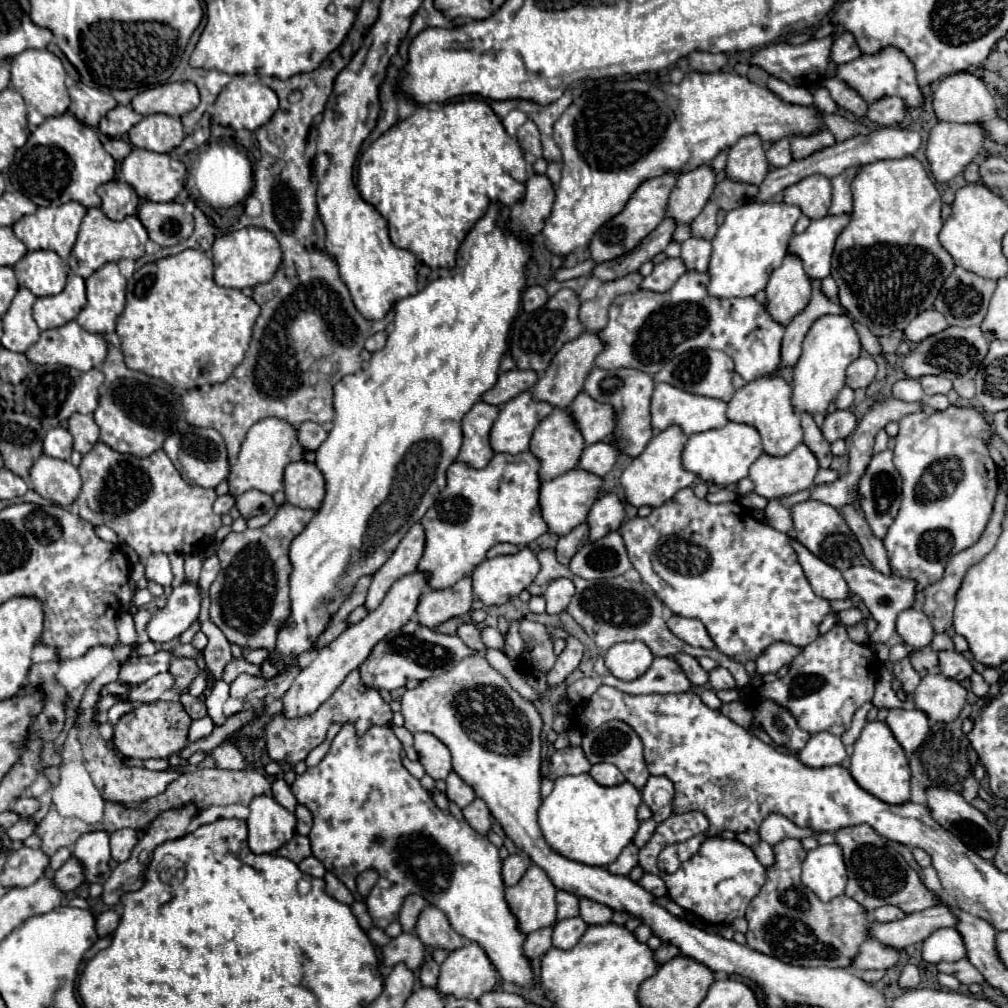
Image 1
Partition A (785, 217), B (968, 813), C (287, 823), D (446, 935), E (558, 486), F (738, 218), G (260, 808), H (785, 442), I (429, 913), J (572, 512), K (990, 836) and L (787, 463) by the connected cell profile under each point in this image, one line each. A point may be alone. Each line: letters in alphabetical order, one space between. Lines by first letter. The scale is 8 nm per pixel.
A F
B K
C G
D I
E J
H
L

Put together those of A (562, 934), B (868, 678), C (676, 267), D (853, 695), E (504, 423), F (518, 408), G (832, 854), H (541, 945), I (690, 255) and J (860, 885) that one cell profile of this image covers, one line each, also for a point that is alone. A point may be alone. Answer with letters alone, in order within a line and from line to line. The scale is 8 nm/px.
A
B D
C
E F
G
H
I
J

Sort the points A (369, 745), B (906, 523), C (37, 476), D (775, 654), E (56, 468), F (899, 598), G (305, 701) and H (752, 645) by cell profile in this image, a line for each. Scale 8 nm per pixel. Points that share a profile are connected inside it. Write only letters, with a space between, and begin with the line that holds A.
A
B
C E
D
F
G
H

